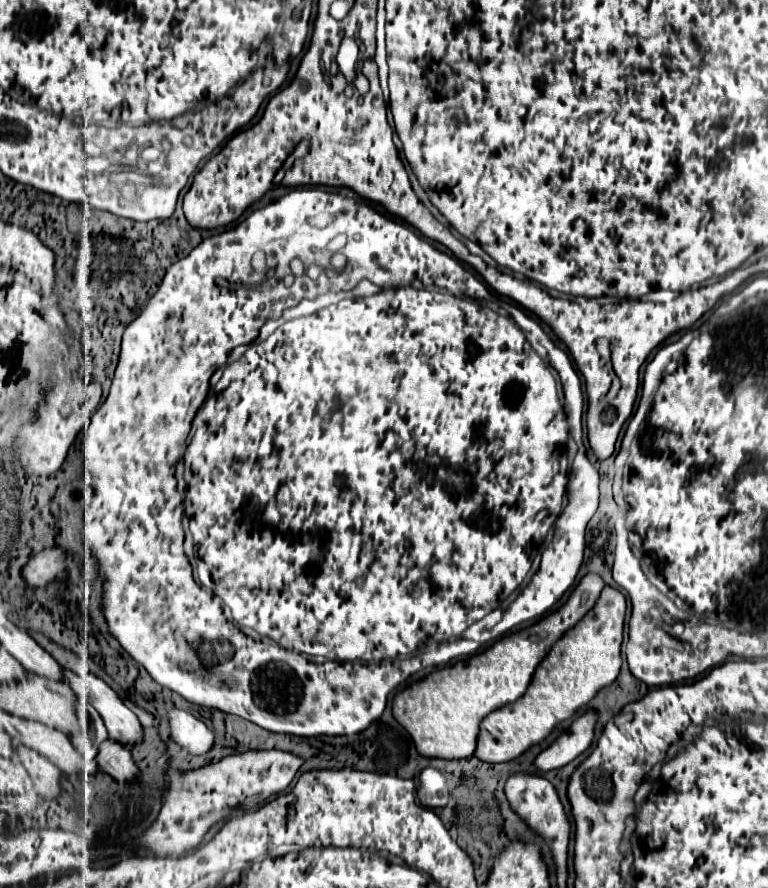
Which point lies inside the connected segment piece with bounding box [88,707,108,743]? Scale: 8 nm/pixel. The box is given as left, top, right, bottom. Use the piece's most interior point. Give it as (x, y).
(98, 727)

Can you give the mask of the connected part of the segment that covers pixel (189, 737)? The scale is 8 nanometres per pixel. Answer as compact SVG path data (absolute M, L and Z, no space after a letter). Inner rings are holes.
M172 707L168 711L170 719L170 739L188 749L190 755L206 755L214 747L214 731L190 711Z

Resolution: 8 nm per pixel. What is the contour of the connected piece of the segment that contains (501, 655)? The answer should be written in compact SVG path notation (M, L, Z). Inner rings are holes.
M588 573L580 579L570 599L558 611L542 617L538 623L518 633L496 641L482 653L476 653L466 661L458 661L452 667L436 669L426 679L398 691L394 697L392 713L396 721L410 733L418 753L424 757L440 759L472 757L476 751L480 721L488 713L518 701L526 693L532 675L542 663L544 655L594 607L602 589L602 577L596 573Z

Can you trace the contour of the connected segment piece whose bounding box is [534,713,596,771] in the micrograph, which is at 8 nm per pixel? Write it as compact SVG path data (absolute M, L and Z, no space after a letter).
M586 713L582 717L578 717L570 731L560 735L548 749L544 749L536 761L534 761L534 769L536 771L552 771L552 769L560 769L564 765L568 765L570 761L574 761L580 753L584 753L594 737L594 723L596 723L596 715L594 713Z

